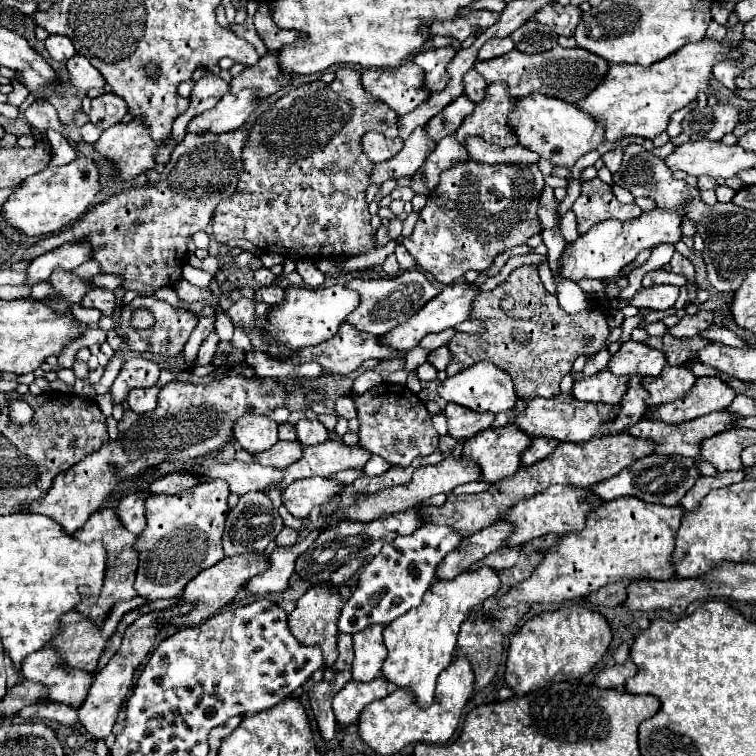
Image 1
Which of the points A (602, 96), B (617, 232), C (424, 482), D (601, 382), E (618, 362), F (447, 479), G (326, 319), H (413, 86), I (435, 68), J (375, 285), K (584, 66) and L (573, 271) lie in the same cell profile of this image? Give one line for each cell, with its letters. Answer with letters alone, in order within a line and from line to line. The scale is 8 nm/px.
A
B L
C F
D
E
G
H
I
J
K

